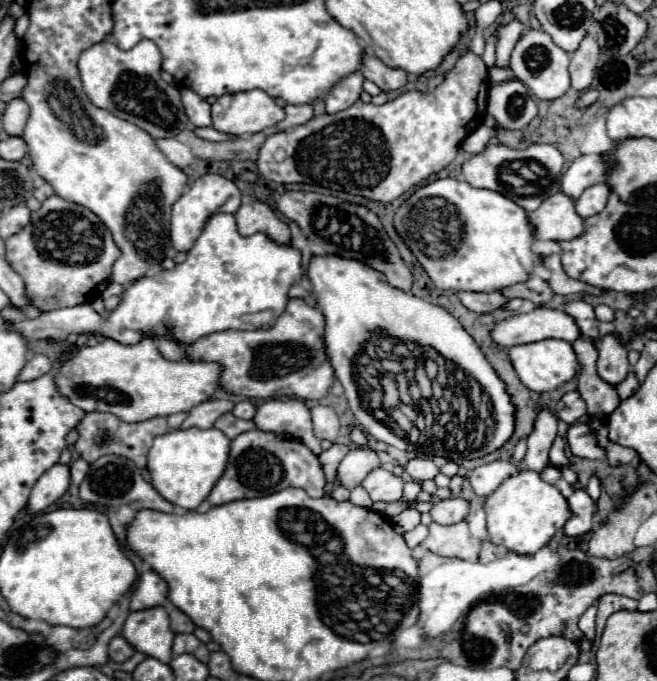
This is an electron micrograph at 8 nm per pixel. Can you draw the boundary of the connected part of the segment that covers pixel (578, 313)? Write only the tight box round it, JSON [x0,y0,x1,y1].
[567,300,595,320]

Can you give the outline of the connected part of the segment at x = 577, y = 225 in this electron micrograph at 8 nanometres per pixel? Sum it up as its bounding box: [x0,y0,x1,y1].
[529,192,583,240]

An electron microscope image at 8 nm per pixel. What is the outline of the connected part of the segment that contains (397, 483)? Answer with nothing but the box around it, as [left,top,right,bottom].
[361,468,403,502]

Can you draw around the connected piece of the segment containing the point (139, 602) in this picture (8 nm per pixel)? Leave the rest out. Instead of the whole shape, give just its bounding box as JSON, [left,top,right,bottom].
[131,572,167,610]

